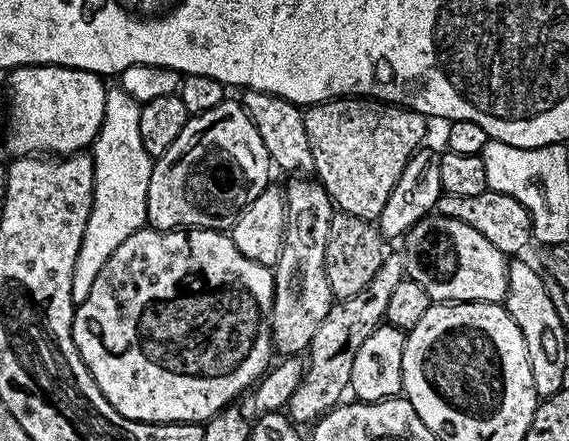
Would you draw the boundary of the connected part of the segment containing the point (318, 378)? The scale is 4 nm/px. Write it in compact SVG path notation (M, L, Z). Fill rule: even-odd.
M387 252L380 265L380 270L372 277L372 282L356 295L347 300L331 304L324 323L317 328L316 335L310 341L307 368L303 379L295 389L286 406L290 419L297 424L315 422L343 400L343 393L350 385L352 362L360 344L385 320L389 296L393 288L405 278L405 258L401 252Z

